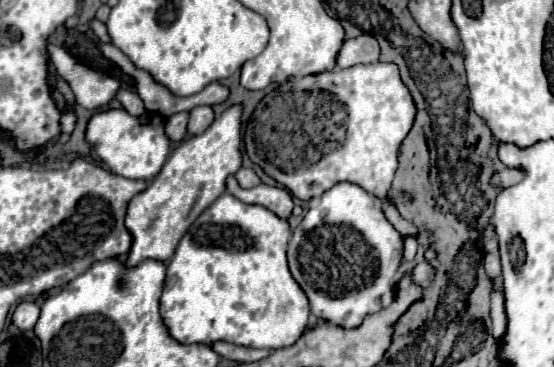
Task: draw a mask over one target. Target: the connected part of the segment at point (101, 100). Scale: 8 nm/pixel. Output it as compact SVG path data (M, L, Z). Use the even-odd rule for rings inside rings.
M48 43L46 53L58 73L68 81L78 105L90 111L106 111L116 99L120 81L78 63L66 49Z

